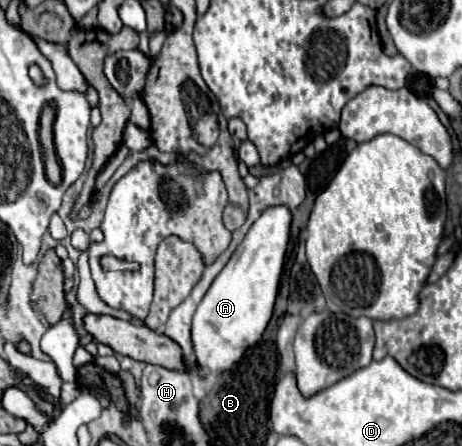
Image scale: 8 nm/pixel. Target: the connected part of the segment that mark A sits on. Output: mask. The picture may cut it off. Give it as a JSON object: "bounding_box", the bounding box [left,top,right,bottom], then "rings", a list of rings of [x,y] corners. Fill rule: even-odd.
{"bounding_box":[193,207,289,377],"rings":[[[267,207],[251,225],[243,243],[235,249],[199,303],[193,317],[193,347],[197,357],[197,373],[201,377],[231,369],[235,361],[239,361],[243,353],[261,339],[273,313],[289,243],[289,229],[289,207]]]}

